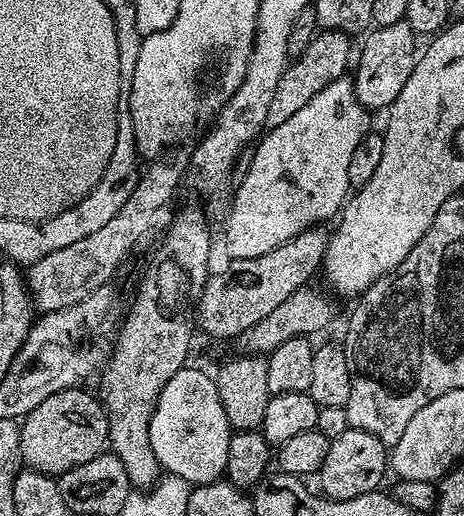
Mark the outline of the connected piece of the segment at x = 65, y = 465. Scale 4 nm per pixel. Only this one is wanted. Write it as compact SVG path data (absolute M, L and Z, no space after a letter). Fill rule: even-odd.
M77 387L58 391L19 422L20 460L27 468L59 475L105 452L108 445L108 415L99 396L92 394L91 397L86 389Z

